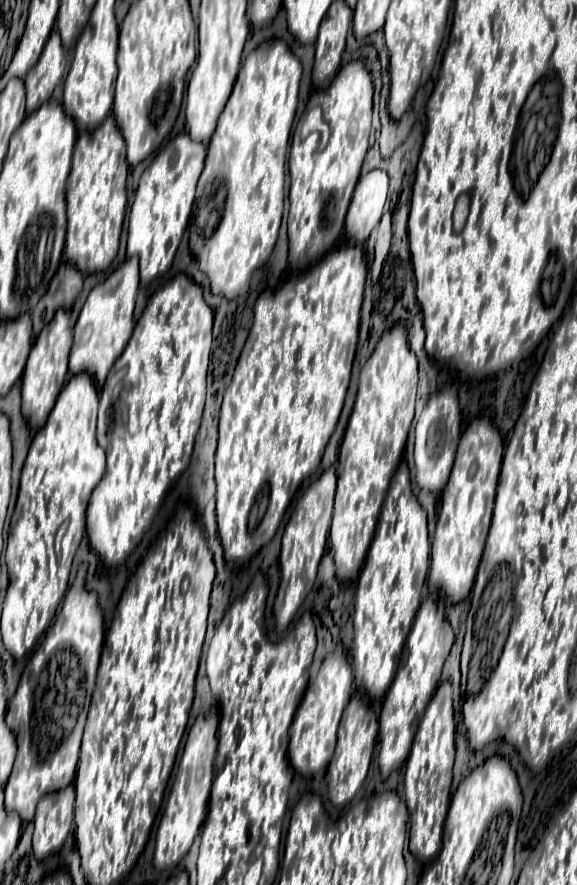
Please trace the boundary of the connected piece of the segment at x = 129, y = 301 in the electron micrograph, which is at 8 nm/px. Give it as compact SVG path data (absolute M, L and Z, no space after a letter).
M127 257L103 283L97 283L85 299L85 305L75 323L75 341L69 357L69 373L75 375L79 371L93 375L93 379L103 385L111 363L123 353L127 339L131 337L135 319L135 295L139 289L139 267L135 257Z

